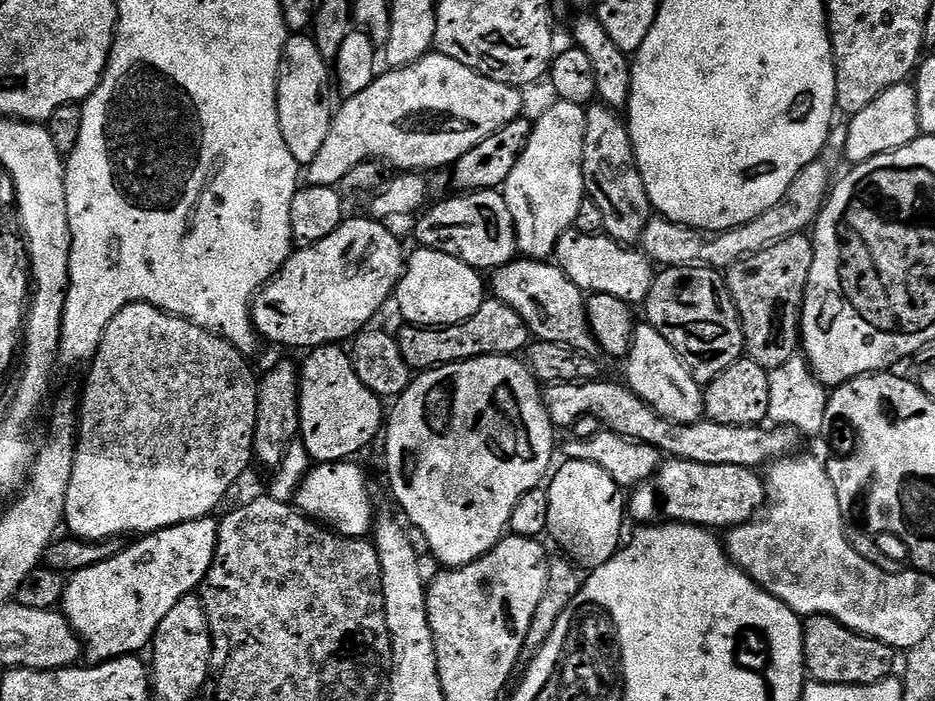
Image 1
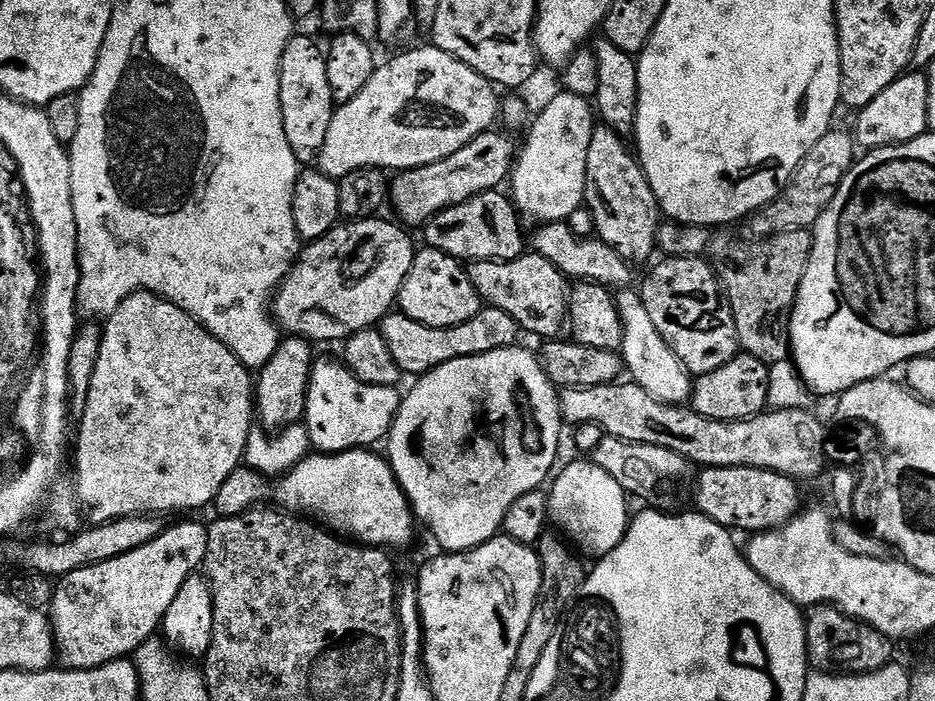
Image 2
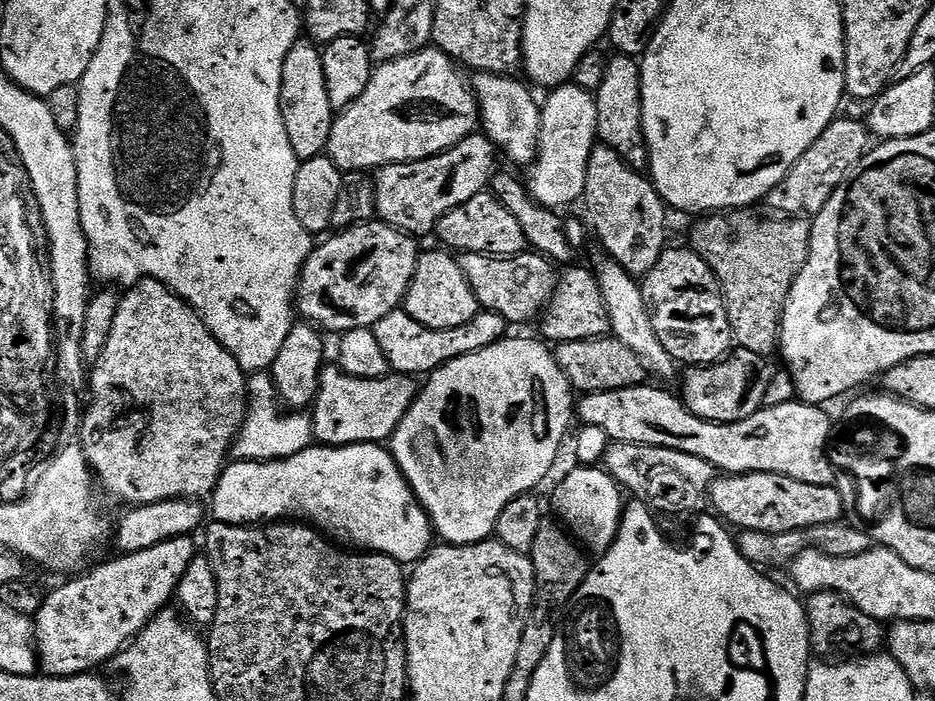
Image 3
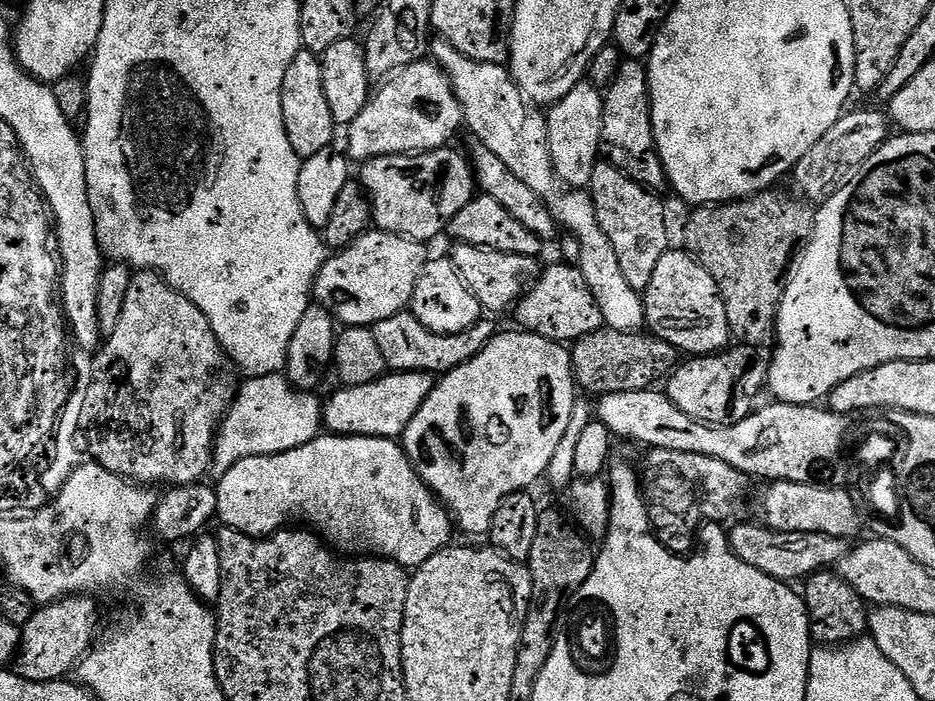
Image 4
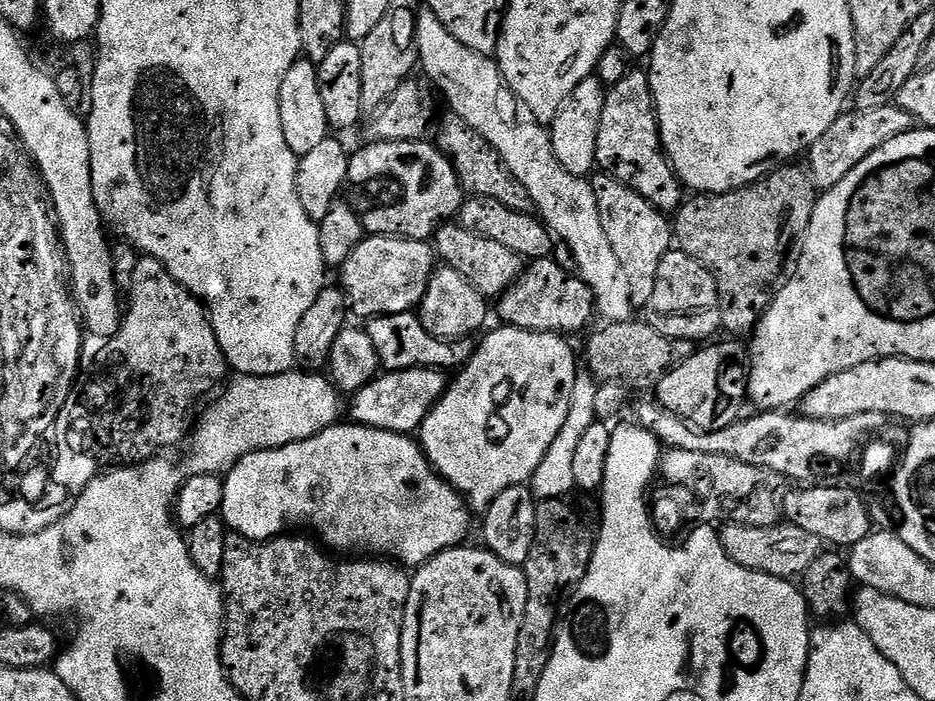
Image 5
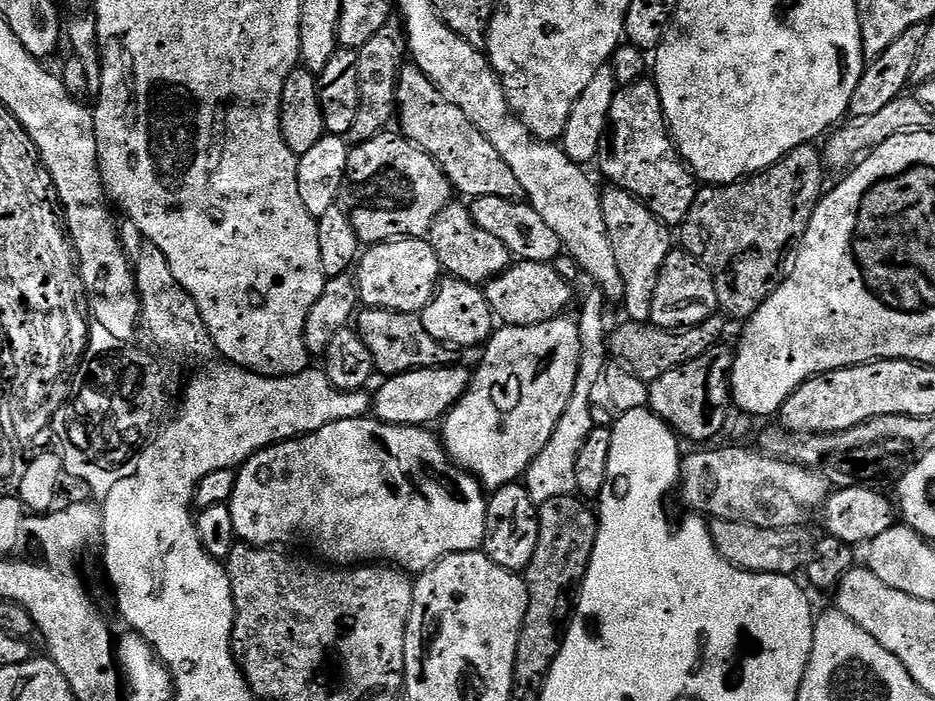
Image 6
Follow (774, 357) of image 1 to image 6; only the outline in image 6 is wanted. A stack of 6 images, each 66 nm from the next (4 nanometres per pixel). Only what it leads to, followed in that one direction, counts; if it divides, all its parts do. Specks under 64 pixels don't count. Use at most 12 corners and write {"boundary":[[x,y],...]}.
{"boundary":[[815,143],[704,186],[679,225],[747,320],[826,191]]}

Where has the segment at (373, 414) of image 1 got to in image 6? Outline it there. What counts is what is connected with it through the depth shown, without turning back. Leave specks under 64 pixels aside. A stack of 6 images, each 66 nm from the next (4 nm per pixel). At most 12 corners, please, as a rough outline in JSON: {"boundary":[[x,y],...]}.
{"boundary":[[470,368],[387,377],[373,413],[392,425],[437,423],[468,392]]}

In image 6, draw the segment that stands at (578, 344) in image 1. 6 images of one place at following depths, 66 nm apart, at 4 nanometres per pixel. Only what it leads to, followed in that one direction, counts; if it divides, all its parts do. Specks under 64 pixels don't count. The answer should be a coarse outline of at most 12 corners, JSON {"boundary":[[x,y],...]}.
{"boundary":[[448,203],[426,239],[449,277],[483,286],[514,257]]}

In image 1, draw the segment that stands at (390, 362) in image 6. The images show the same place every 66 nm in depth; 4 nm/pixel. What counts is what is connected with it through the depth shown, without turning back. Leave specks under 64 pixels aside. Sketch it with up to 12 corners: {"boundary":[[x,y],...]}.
{"boundary":[[485,299],[449,328],[401,327],[396,341],[414,370],[479,356],[516,356],[526,322]]}

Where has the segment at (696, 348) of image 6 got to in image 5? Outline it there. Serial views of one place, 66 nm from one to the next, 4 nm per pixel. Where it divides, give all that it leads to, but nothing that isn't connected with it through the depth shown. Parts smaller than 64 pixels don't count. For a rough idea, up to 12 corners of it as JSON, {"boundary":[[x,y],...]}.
{"boundary":[[643,319],[608,322],[588,340],[600,382],[651,389],[686,362],[693,341]]}

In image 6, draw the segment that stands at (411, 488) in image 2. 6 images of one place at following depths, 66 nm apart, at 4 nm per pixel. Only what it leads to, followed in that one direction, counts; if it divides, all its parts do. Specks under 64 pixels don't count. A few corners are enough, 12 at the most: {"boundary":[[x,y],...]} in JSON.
{"boundary":[[571,315],[493,331],[442,443],[485,489],[528,471],[574,394]]}

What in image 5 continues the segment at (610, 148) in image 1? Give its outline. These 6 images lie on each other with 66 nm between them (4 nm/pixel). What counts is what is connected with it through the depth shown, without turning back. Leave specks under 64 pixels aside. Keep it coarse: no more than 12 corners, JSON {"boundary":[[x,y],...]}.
{"boundary":[[591,177],[632,303],[647,309],[674,228],[642,194]]}

